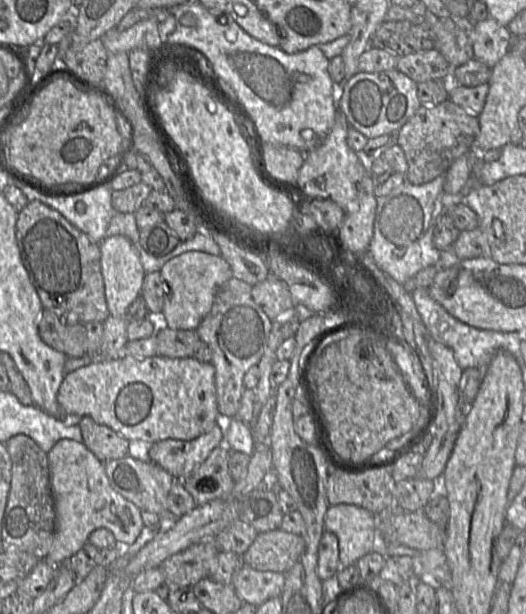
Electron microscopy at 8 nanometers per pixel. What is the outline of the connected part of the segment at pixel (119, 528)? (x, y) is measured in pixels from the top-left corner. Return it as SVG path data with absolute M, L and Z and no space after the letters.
M61 439L47 453L47 457L56 513L56 532L47 556L41 560L47 560L53 565L64 563L99 528L110 530L119 543L135 542L144 526L142 510L111 487L104 463L83 442Z

